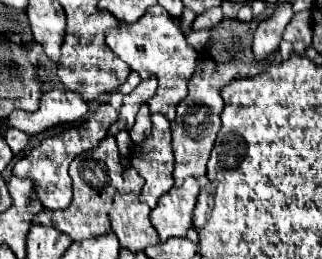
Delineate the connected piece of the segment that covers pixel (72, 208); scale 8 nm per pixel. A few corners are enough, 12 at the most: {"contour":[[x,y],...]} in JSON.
{"contour":[[113,137],[73,159],[73,203],[37,213],[73,241],[109,233],[123,181]]}

